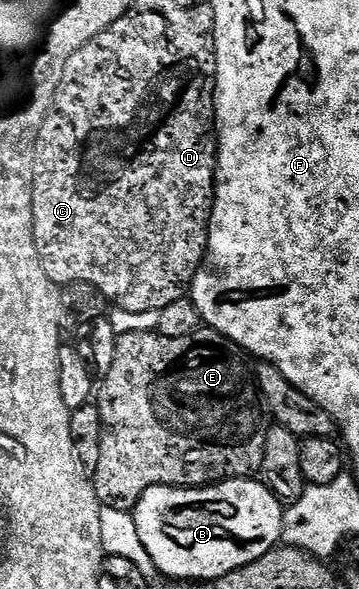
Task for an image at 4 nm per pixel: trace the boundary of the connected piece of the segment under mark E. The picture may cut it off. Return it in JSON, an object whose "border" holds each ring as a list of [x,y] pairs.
{"border":[[[203,326],[195,334],[191,334],[187,338],[167,338],[161,335],[158,331],[147,332],[129,332],[118,335],[117,345],[115,346],[114,362],[111,364],[110,372],[103,376],[103,379],[99,384],[99,407],[101,410],[101,445],[99,446],[99,466],[92,469],[91,479],[93,482],[93,488],[97,492],[97,499],[101,501],[102,505],[107,507],[113,507],[115,510],[125,511],[132,513],[136,508],[137,503],[143,498],[143,494],[147,490],[151,490],[155,486],[167,486],[168,488],[207,488],[215,484],[221,484],[224,480],[247,480],[256,477],[261,471],[263,466],[263,450],[267,446],[267,434],[269,433],[270,425],[265,424],[267,421],[267,412],[263,407],[263,401],[261,399],[260,391],[257,387],[257,381],[251,368],[245,365],[247,361],[246,353],[235,342],[228,340],[223,334],[219,334],[214,328]]]}

